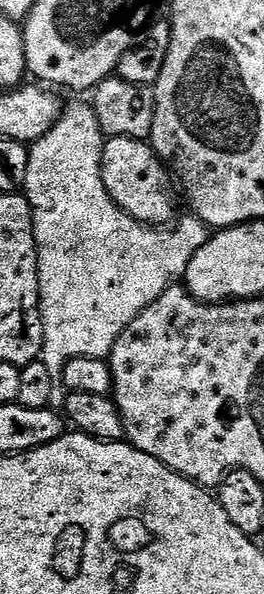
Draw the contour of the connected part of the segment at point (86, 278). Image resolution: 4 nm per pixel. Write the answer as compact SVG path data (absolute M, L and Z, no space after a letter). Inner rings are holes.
M85 101L73 102L70 106L68 103L62 109L59 120L53 125L51 132L47 132L38 142L34 142L29 146L27 180L23 187L23 193L31 204L33 235L35 236L35 244L37 245L39 296L41 297L41 315L43 316L43 348L41 349L40 361L47 364L51 376L55 379L60 379L61 371L64 370L66 364L71 360L75 360L76 358L105 358L111 353L113 345L117 343L121 333L131 324L131 320L135 320L135 316L139 316L139 312L146 310L152 302L159 300L159 296L163 296L166 288L174 285L184 275L185 269L189 267L191 260L199 252L199 248L211 236L210 227L206 226L205 222L196 216L188 216L189 218L183 219L181 223L178 221L172 228L165 228L155 233L154 227L147 226L143 222L137 222L127 212L119 209L115 204L115 200L111 200L111 196L103 184L101 161L103 160L103 148L106 141L107 136L99 128L99 120L95 116L92 105L88 101Z

